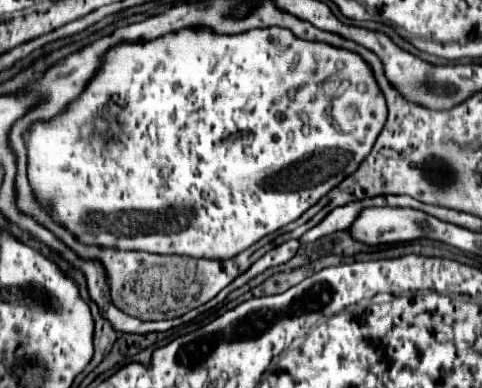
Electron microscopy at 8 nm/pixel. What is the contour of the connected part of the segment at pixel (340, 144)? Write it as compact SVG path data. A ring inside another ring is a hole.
M263 28L263 30L249 30L243 34L235 34L235 36L217 36L209 30L193 30L193 32L181 32L181 34L167 34L163 38L157 38L153 42L135 42L135 44L121 44L115 46L113 50L109 50L109 54L105 54L103 58L103 66L101 72L95 74L91 79L91 84L83 90L83 96L77 98L75 102L70 103L67 108L59 115L53 118L53 122L49 124L35 124L29 134L27 134L27 152L29 152L29 182L33 186L33 190L37 192L41 204L53 214L53 218L57 222L61 222L63 226L67 226L81 242L85 244L97 244L97 246L117 246L119 250L143 250L143 252L153 252L153 254L185 254L191 258L231 258L243 250L247 250L249 246L253 246L255 242L259 242L263 236L287 226L289 222L297 220L305 210L309 210L313 204L317 204L331 188L335 188L343 178L347 178L349 174L353 174L353 170L357 170L357 166L363 162L363 158L369 154L377 134L381 132L381 126L385 124L387 118L387 106L385 106L385 98L369 70L369 66L353 52L347 50L339 50L333 48L329 44L323 42L305 42L301 38L297 38L291 30L285 28ZM107 112L119 114L119 120L123 122L123 126L119 126L119 138L113 140L113 122L109 120Z

